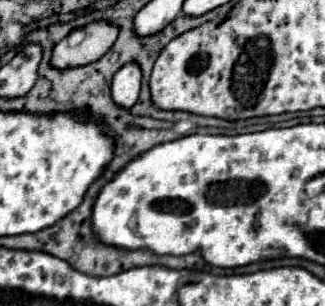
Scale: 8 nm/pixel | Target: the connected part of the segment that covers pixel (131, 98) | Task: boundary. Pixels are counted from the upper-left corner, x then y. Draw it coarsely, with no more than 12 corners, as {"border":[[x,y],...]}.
{"border":[[123,66],[111,84],[119,108],[131,108],[139,98],[141,70]]}

